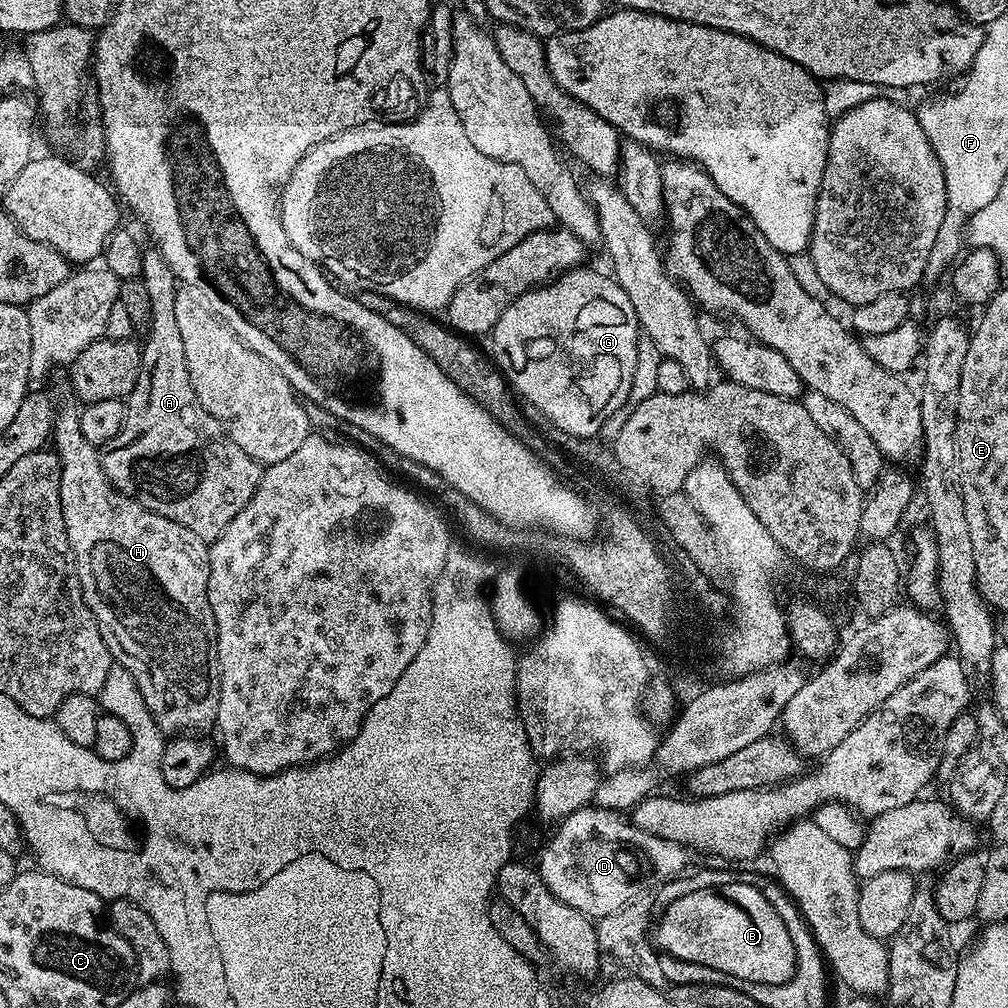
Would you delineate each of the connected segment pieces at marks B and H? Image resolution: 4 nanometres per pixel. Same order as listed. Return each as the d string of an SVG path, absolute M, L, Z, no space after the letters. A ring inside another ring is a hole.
M733 882L682 894L682 898L670 902L670 906L659 913L654 944L661 953L673 956L675 960L701 964L707 971L719 972L724 978L733 976L740 980L736 982L744 984L785 984L796 973L796 947L790 942L786 922L778 918L778 910L774 910L774 906L770 906L767 898L750 882Z
M67 395L58 400L56 425L52 428L52 435L54 437L54 451L60 457L60 497L62 498L64 525L72 553L76 559L76 573L80 579L80 589L84 595L86 606L94 614L96 625L100 627L100 633L110 650L113 661L119 667L130 670L130 674L138 682L138 690L142 694L142 698L146 698L148 715L152 717L152 723L156 724L168 738L204 734L207 728L211 729L215 725L218 714L218 694L220 693L220 667L216 657L216 623L214 622L214 610L210 610L210 598L208 597L209 545L202 538L198 538L198 534L194 534L194 530L186 530L186 526L178 526L178 522L142 506L139 499L117 492L116 487L108 481L104 473L101 449L95 444L86 442L86 438L82 438L80 408L75 395Z

